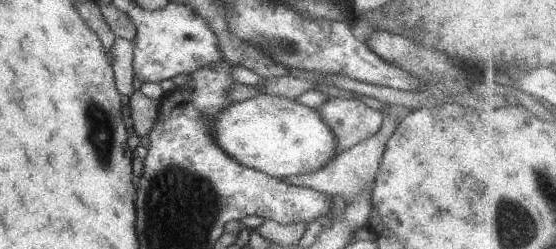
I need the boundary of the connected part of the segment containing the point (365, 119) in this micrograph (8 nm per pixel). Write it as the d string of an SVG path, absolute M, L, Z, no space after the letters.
M328 97L325 104L315 110L333 130L333 136L337 140L333 159L373 136L382 127L385 118L381 111L369 107L357 98Z

